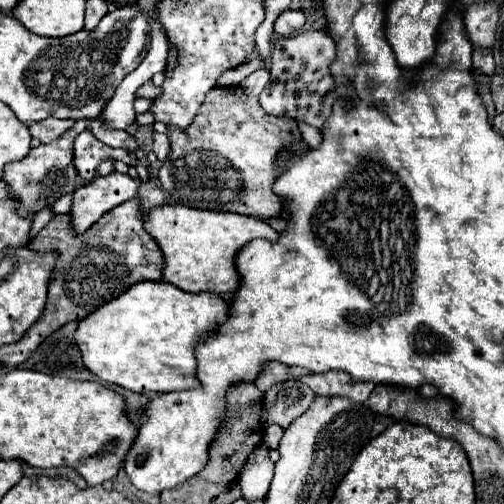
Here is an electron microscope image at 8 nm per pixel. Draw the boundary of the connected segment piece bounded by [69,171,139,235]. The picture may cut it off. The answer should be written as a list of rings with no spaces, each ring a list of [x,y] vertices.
[[[109,173],[105,177],[97,177],[95,181],[79,187],[73,193],[71,229],[77,235],[83,235],[103,213],[109,209],[133,199],[137,195],[139,181],[131,179],[123,173]]]

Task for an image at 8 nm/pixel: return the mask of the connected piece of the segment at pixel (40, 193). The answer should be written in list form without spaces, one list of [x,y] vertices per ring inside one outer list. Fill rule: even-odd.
[[[85,119],[75,121],[73,129],[65,131],[53,143],[33,147],[25,159],[5,165],[3,181],[7,181],[13,197],[17,197],[17,201],[21,201],[23,209],[29,209],[29,213],[35,215],[41,209],[51,207],[59,197],[69,195],[79,187],[77,171],[75,171],[75,165],[73,165],[73,141],[81,131],[85,131],[85,127],[87,127]]]

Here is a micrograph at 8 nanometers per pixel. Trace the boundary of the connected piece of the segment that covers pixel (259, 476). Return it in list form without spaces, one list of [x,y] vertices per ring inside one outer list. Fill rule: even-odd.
[[[261,443],[249,455],[249,461],[245,461],[245,469],[239,475],[243,499],[265,499],[265,493],[269,491],[269,481],[273,479],[273,465],[275,463],[269,459],[269,447]]]

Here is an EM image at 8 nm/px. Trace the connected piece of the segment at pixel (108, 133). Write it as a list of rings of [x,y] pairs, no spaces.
[[[95,117],[91,121],[91,133],[105,145],[109,147],[119,147],[119,149],[127,149],[127,151],[135,151],[137,149],[137,141],[135,137],[127,135],[125,131],[117,131],[117,129],[107,129],[101,121],[101,117]]]

